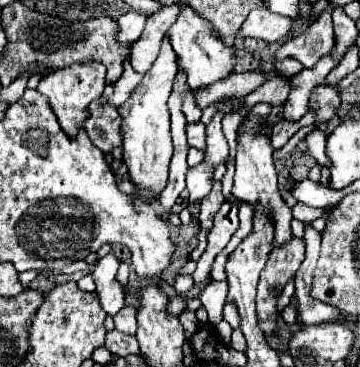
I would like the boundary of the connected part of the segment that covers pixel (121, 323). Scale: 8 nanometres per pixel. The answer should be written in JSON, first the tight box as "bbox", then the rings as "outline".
{"bbox":[114,306,136,334],"outline":[[[124,306],[116,316],[114,316],[114,324],[118,332],[124,334],[136,334],[136,308],[134,306]]]}

